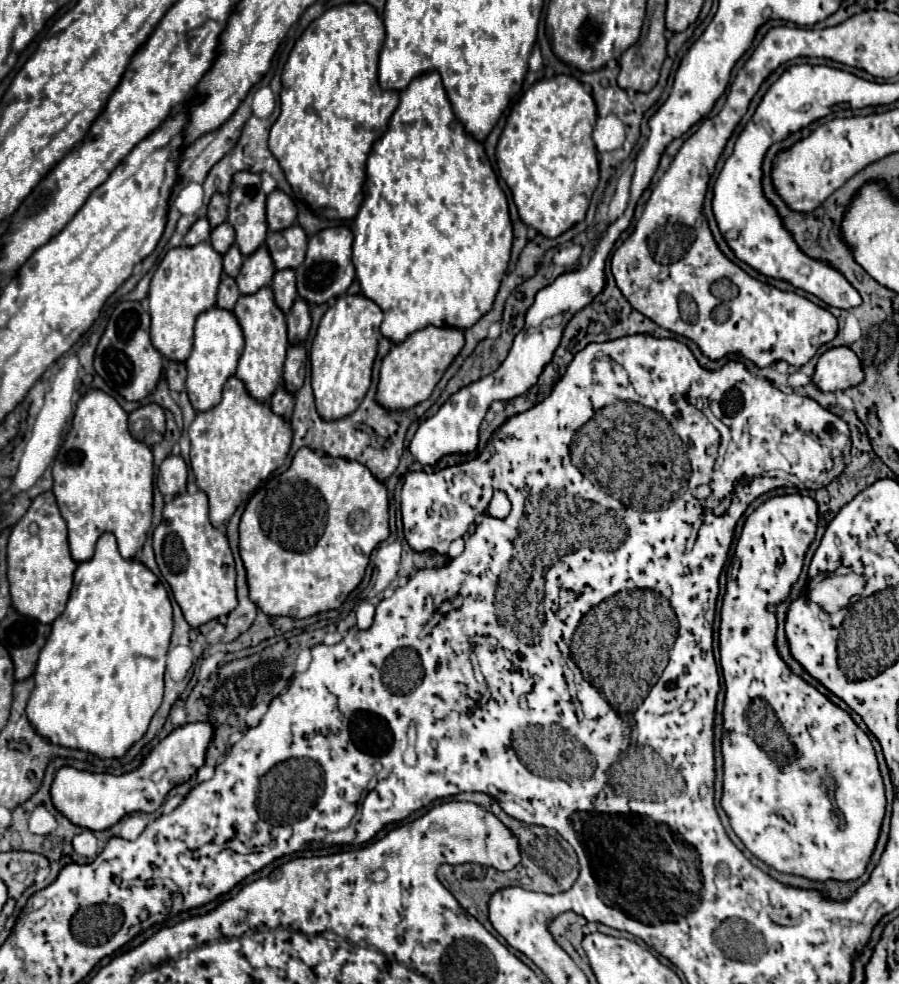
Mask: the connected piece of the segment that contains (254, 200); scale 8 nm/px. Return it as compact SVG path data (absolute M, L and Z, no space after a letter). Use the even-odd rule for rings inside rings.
M252 171L234 173L228 193L228 221L236 231L236 245L242 251L242 255L250 255L260 245L264 245L268 227L266 227L266 193L262 191L260 173L252 173Z

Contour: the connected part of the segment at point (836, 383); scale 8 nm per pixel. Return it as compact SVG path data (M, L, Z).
M832 347L820 355L812 381L824 393L844 391L864 381L862 363L850 347Z

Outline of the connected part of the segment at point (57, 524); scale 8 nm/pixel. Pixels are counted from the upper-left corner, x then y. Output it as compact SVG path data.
M46 491L34 497L30 511L12 527L8 538L8 581L12 605L18 613L52 623L66 607L72 591L76 561L70 555L66 539L66 521L60 515L54 493Z

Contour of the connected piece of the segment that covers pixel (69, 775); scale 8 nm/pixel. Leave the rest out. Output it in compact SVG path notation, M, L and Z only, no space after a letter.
M186 723L182 727L176 727L144 757L140 767L124 775L88 773L64 765L56 771L54 781L50 785L52 805L70 823L90 831L104 831L116 825L122 817L136 811L154 813L162 805L168 791L188 781L196 773L196 769L204 763L204 753L210 737L212 737L210 723Z

